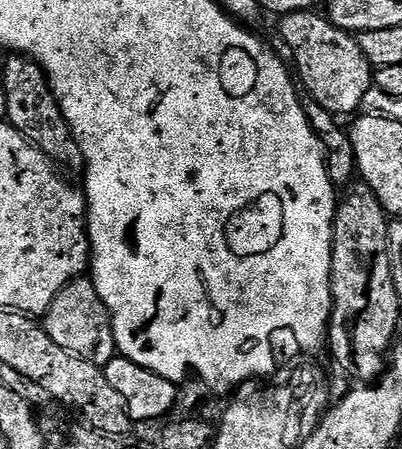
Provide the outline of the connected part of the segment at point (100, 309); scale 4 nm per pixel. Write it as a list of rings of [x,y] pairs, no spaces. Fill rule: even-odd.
[[[77,278],[71,280],[67,286],[50,302],[47,312],[42,317],[42,327],[62,350],[82,358],[99,368],[105,366],[118,354],[116,339],[112,333],[112,316],[106,310],[102,298],[91,279]]]

